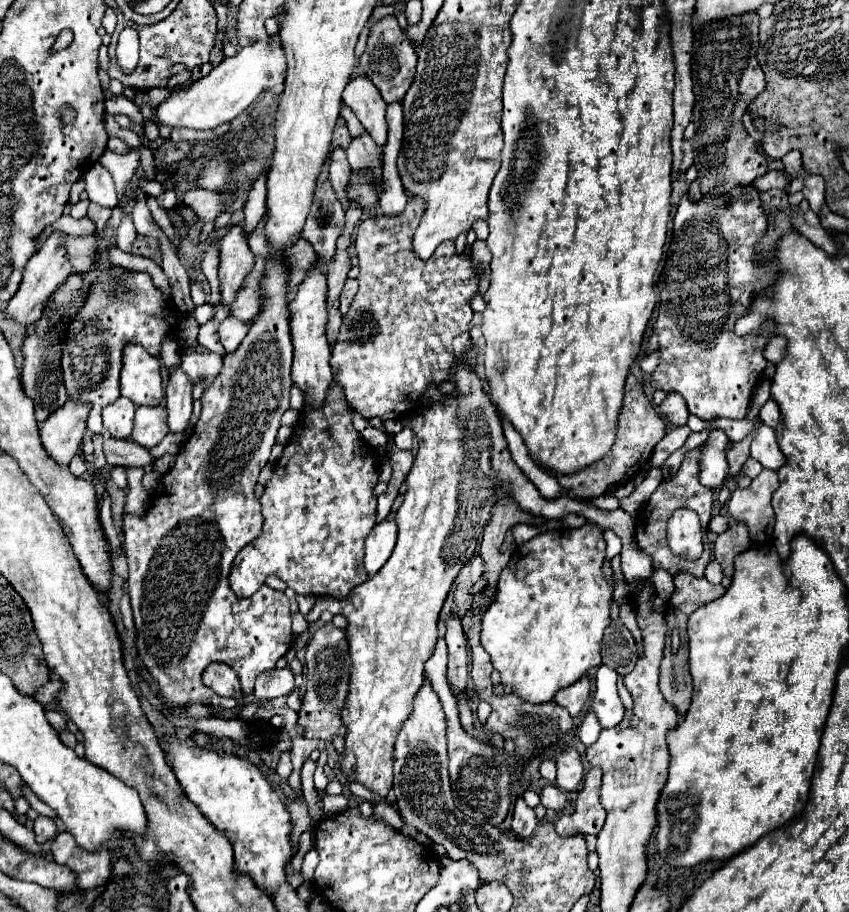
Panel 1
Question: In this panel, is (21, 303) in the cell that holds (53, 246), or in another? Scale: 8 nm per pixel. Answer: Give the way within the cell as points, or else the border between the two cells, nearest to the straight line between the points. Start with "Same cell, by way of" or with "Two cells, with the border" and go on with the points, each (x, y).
Same cell, by way of (31, 274)

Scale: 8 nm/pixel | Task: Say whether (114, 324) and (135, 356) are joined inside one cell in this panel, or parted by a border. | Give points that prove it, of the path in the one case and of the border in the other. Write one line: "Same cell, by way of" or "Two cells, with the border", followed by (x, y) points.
Two cells, with the border (120, 396), (119, 386), (121, 367), (123, 366), (123, 351), (125, 350), (125, 347), (127, 345), (133, 344), (143, 346), (153, 357), (159, 358)

